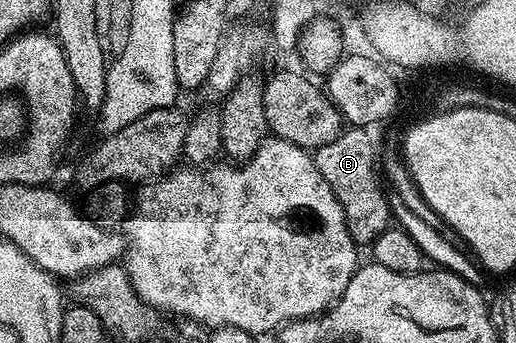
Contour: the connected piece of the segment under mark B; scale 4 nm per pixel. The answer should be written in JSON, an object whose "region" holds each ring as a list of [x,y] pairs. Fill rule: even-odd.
{"region":[[[351,126],[343,130],[336,141],[328,141],[328,145],[313,152],[316,169],[320,169],[332,193],[336,193],[346,218],[348,233],[358,245],[373,244],[374,239],[380,237],[380,233],[384,233],[392,223],[387,192],[382,191],[384,183],[376,166],[376,147],[370,144],[370,133],[369,130]]]}

